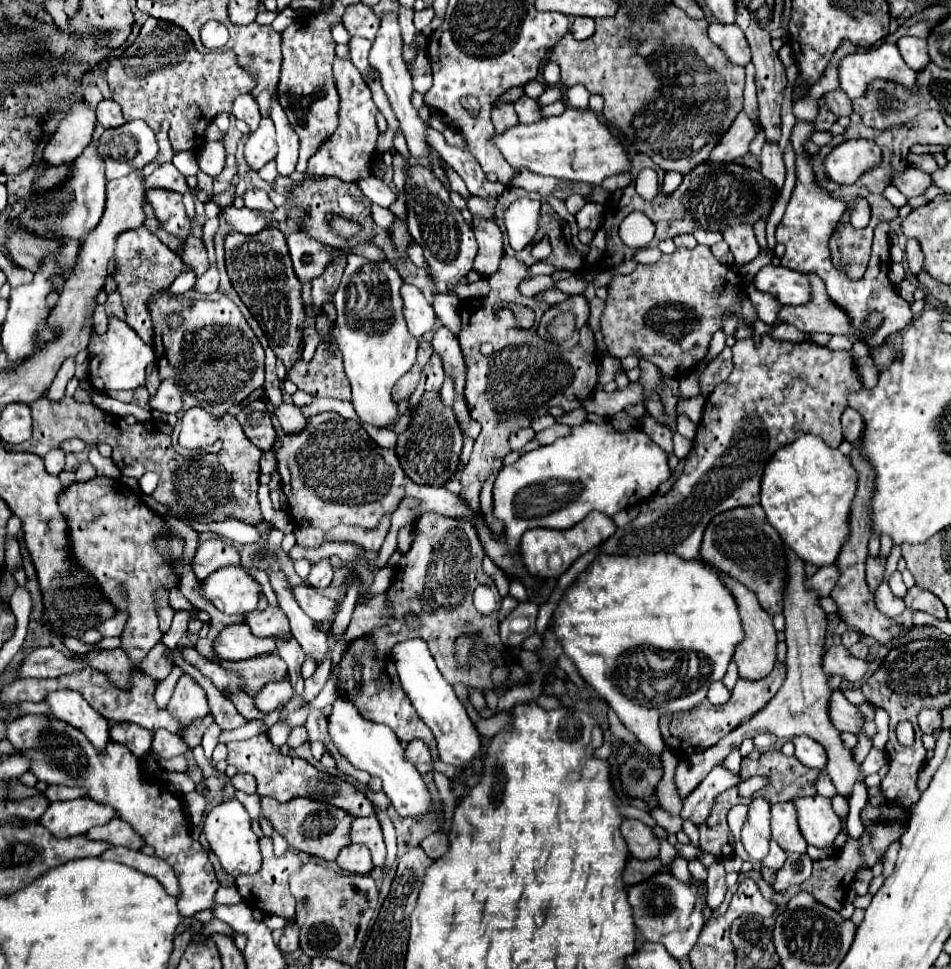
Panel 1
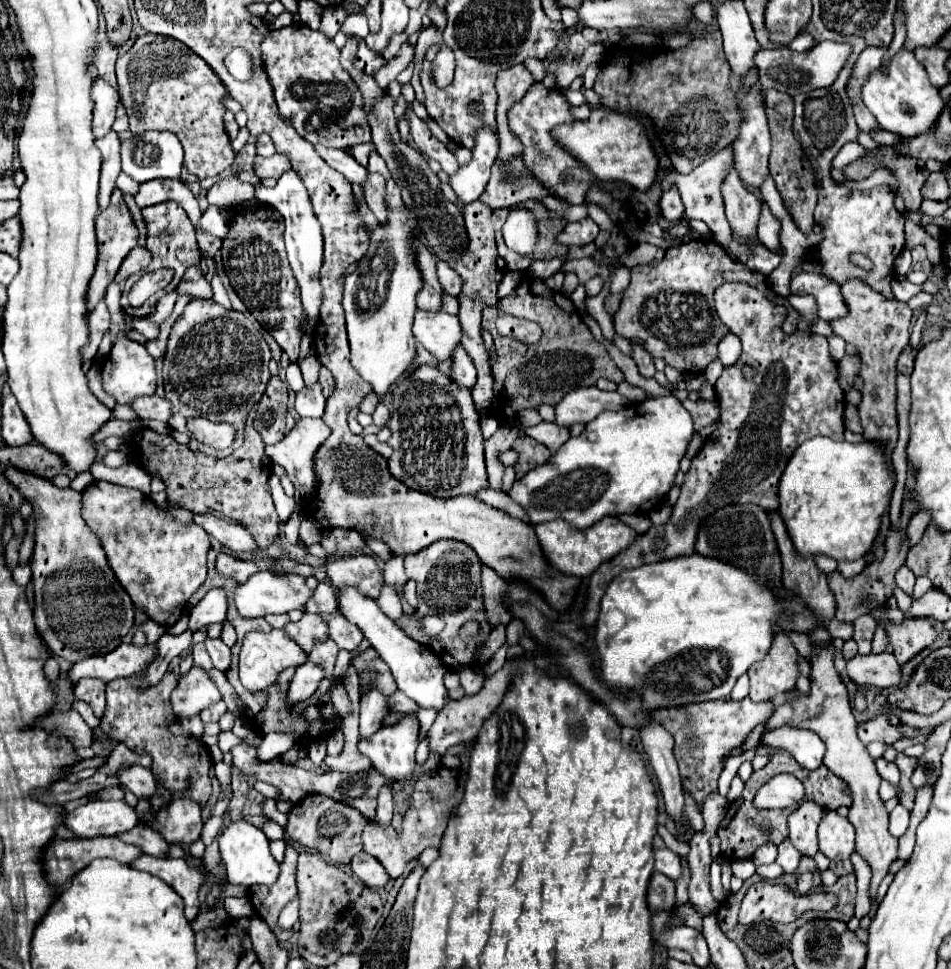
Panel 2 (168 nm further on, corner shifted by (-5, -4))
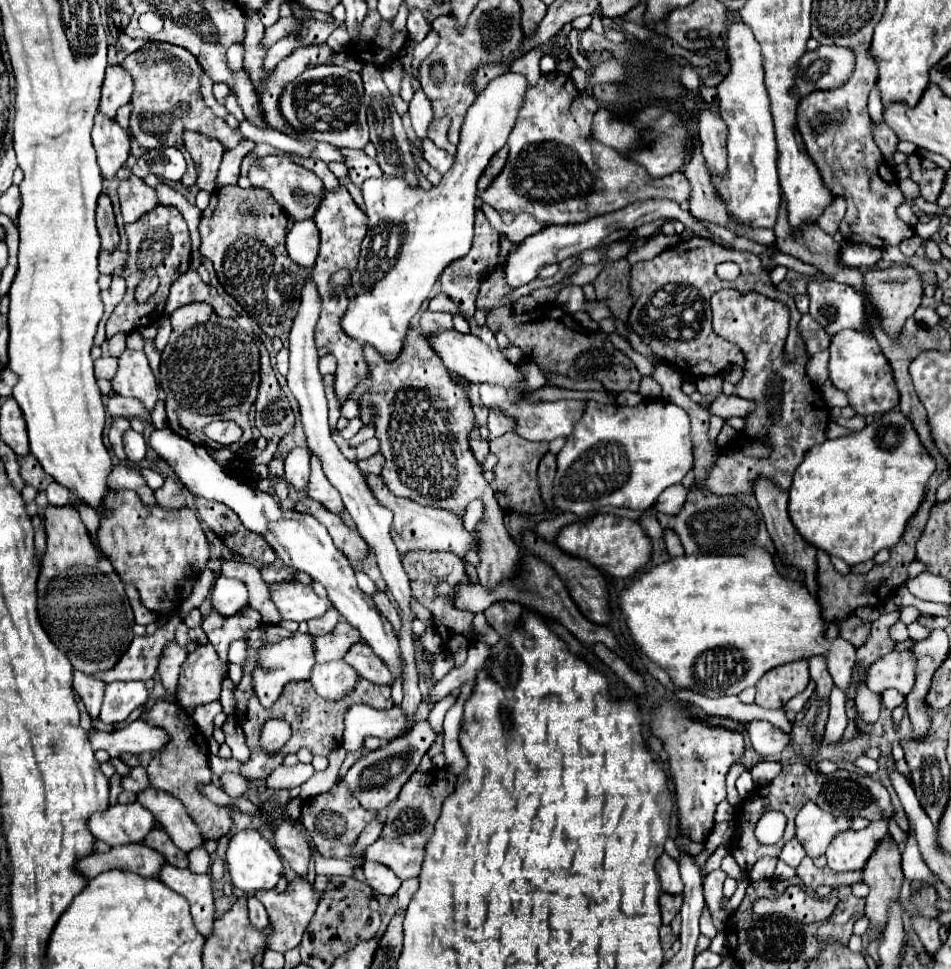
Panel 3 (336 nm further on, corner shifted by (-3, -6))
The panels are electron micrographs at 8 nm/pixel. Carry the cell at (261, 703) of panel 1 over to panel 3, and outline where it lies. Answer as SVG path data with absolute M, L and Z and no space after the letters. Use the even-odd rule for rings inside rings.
M328 661L314 665L310 683L324 699L340 699L354 689L358 673L344 661Z

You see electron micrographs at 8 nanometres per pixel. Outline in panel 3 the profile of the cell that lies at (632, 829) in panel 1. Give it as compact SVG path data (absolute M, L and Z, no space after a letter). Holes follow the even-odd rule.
M662 853L656 861L656 873L660 877L660 883L662 883L662 891L668 891L672 895L680 893L684 889L684 883L680 883L680 873L678 873L678 863Z

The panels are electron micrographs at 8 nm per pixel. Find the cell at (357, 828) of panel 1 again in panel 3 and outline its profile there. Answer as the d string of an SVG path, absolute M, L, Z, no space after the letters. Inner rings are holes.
M444 769L436 773L422 773L422 771L412 773L408 783L400 791L402 793L402 833L394 825L384 825L382 835L378 837L376 843L372 843L366 849L364 857L368 861L376 861L390 867L402 881L408 877L418 877L424 861L426 843L434 833L434 823L440 817L444 799L452 795L456 789L456 779L458 779L456 775Z

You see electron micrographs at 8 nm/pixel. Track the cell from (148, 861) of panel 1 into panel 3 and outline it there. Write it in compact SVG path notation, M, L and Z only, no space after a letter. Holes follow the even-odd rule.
M164 865L158 879L184 895L190 903L190 915L194 919L200 935L208 935L214 923L214 897L212 897L212 879L210 875L196 875L190 869L178 869L174 865Z

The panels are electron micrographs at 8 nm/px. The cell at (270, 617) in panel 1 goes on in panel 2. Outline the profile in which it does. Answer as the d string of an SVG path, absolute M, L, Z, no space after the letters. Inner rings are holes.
M304 613L302 621L298 621L298 623L288 623L284 627L284 631L288 631L288 635L306 653L310 653L318 641L328 639L328 625L326 625L326 621L320 615L310 615L310 613Z

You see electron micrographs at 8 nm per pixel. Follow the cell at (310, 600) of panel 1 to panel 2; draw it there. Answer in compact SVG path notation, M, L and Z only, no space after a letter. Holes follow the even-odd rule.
M334 613L334 617L332 615L322 615L322 617L328 621L330 639L338 645L338 649L344 649L348 653L358 649L358 645L362 643L364 635L362 635L362 631L356 625L348 623L342 613Z

